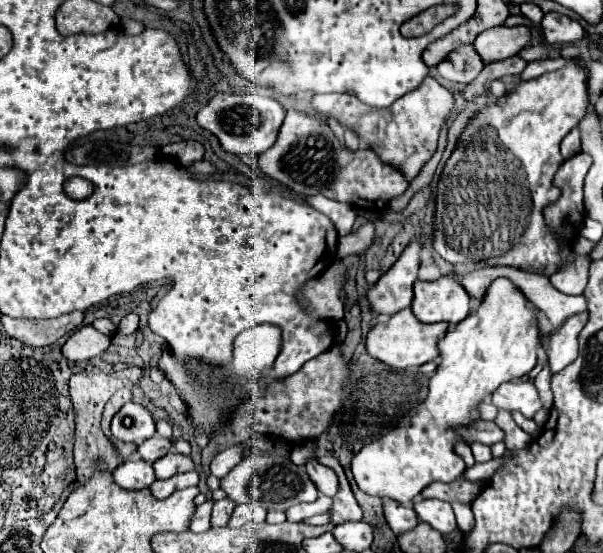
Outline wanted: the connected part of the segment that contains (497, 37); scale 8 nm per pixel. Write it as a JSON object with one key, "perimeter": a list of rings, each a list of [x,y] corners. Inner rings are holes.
{"perimeter":[[[496,26],[478,34],[474,46],[482,56],[484,64],[490,64],[496,60],[516,56],[518,50],[522,50],[522,46],[526,46],[528,42],[530,42],[528,26],[514,26],[514,28]]]}

